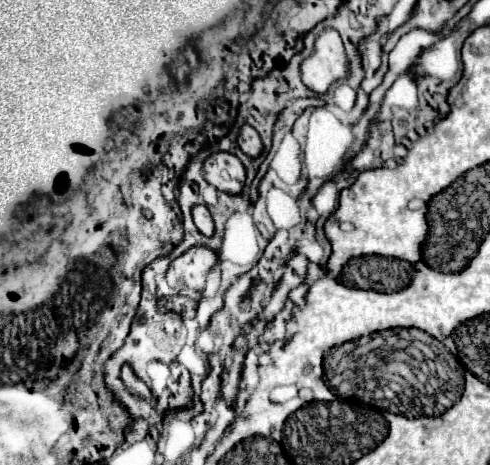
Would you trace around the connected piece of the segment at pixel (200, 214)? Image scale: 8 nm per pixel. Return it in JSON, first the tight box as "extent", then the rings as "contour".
{"extent":[192,204,214,236],"contour":[[[196,204],[196,206],[192,208],[192,218],[194,218],[196,228],[198,228],[202,234],[212,236],[212,232],[214,232],[214,222],[212,222],[212,216],[210,216],[210,212],[208,212],[206,206]]]}

